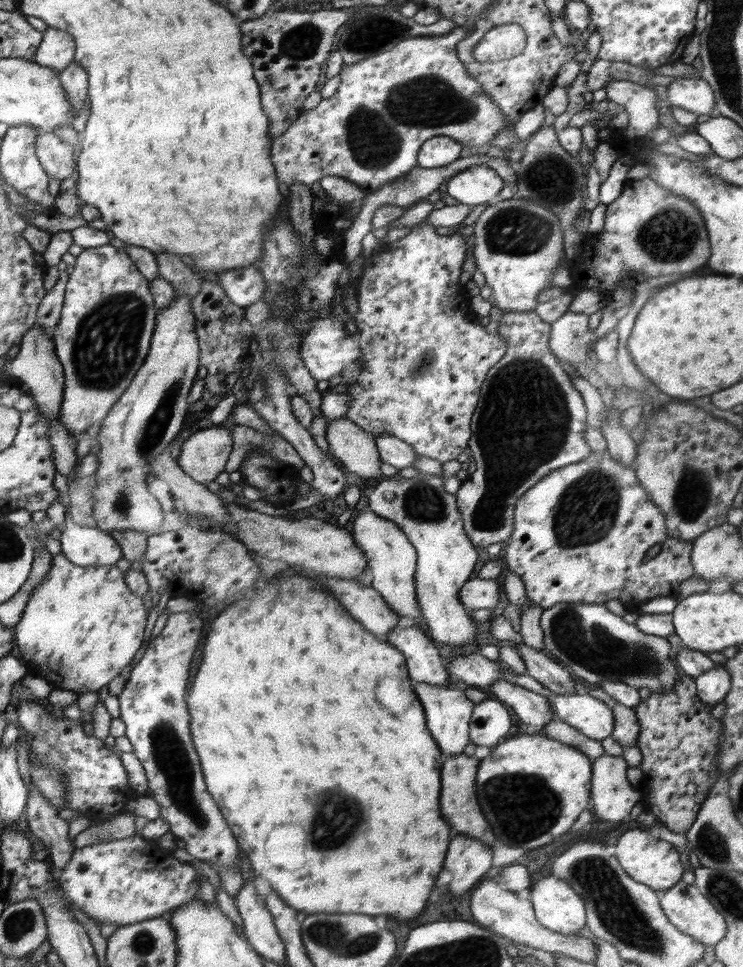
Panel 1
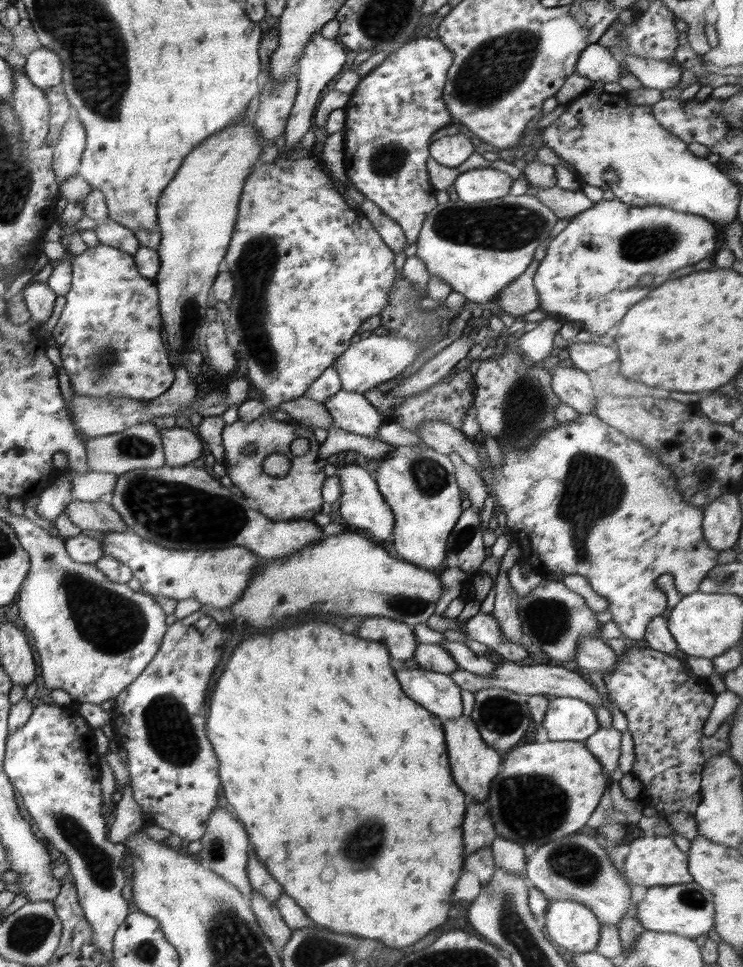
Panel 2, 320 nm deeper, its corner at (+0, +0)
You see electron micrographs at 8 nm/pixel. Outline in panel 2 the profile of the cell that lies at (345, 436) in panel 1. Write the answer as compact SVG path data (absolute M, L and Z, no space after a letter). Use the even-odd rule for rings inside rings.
M304 397L282 402L277 410L284 410L290 414L292 419L300 421L311 429L324 428L327 430L331 424L334 424L333 418L324 404Z

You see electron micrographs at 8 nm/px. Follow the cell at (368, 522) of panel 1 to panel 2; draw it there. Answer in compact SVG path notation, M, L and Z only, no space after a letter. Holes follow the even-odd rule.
M342 455L332 459L334 465L337 467L338 479L340 481L340 488L342 490L340 495L340 512L342 518L356 528L366 530L372 538L377 538L377 544L385 546L391 545L390 538L394 526L394 515L391 506L384 500L380 494L375 478L370 476L365 468L354 462L346 462Z

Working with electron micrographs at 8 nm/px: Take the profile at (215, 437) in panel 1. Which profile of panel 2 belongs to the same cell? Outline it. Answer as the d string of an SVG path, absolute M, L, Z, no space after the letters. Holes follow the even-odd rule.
M183 427L159 428L168 467L190 466L202 456L202 442Z

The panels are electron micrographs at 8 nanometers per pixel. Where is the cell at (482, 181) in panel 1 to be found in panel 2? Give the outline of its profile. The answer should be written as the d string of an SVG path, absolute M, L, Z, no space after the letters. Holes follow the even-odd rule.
M482 167L459 174L454 186L459 199L472 205L473 203L493 201L495 198L508 195L513 181L507 172Z

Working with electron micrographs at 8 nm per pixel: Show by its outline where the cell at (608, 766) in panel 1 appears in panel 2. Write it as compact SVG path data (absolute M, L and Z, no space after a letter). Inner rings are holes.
M598 727L585 741L588 750L602 765L607 782L610 783L612 772L619 766L620 740L622 733L614 727Z

